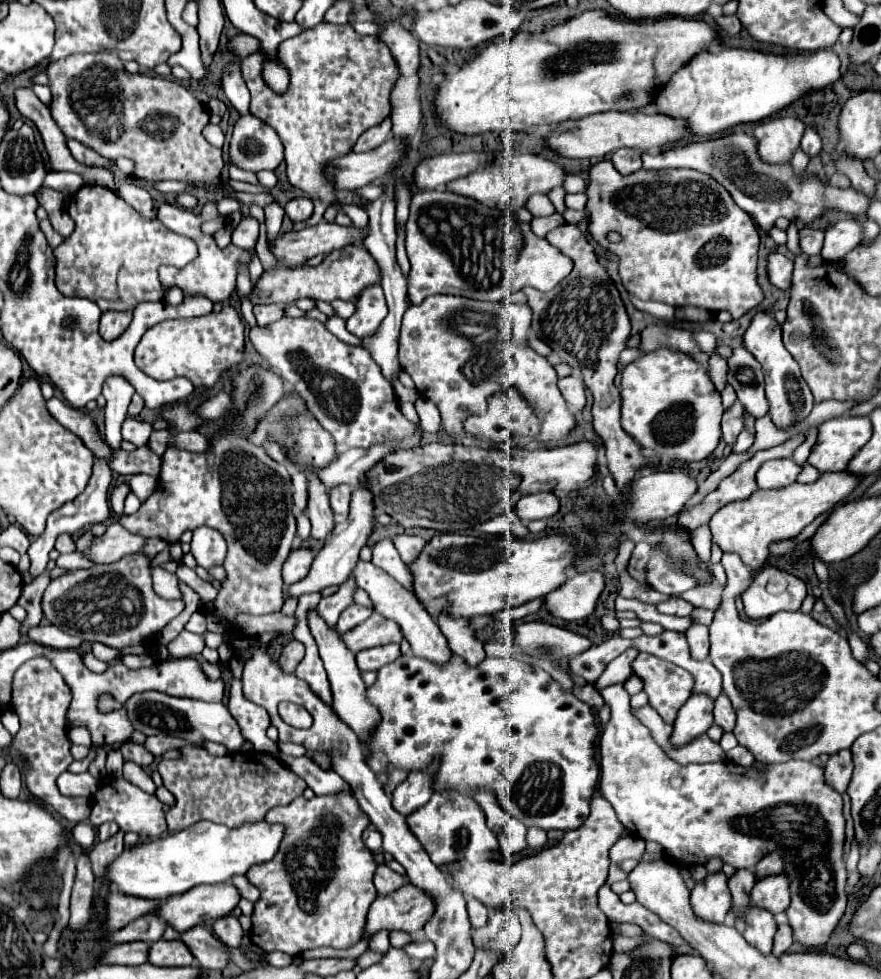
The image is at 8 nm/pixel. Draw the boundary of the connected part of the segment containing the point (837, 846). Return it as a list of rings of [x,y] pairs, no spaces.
[[[609,685],[601,689],[601,695],[611,707],[611,721],[603,727],[599,739],[601,793],[613,805],[625,829],[635,837],[659,843],[671,859],[681,861],[685,867],[705,865],[709,859],[719,857],[723,863],[729,863],[735,869],[753,869],[769,851],[781,851],[785,857],[785,873],[791,877],[791,905],[787,909],[787,919],[793,927],[795,939],[805,947],[823,947],[841,921],[847,903],[843,799],[835,789],[825,785],[823,767],[809,761],[767,765],[765,771],[733,765],[729,761],[679,765],[653,741],[649,729],[645,729],[645,725],[633,717],[629,693],[623,689],[623,685]]]

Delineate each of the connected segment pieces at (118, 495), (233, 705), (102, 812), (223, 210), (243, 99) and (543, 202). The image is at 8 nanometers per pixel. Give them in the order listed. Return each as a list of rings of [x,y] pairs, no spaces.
[[[125,483],[117,485],[117,487],[113,489],[113,493],[111,493],[111,509],[113,509],[119,517],[123,515],[123,501],[125,501],[127,493],[129,493],[129,485],[125,485]]]
[[[237,677],[231,679],[229,683],[229,703],[227,703],[231,715],[237,719],[241,733],[247,741],[253,743],[253,747],[259,753],[269,753],[269,755],[279,755],[277,743],[273,743],[271,739],[267,739],[265,731],[269,727],[269,715],[265,713],[265,709],[261,709],[259,705],[247,701],[243,697],[241,691],[241,681]]]
[[[105,777],[105,783],[99,785],[99,791],[93,795],[93,827],[99,827],[101,823],[115,821],[123,833],[137,833],[139,837],[161,837],[167,831],[163,803],[145,791],[141,791],[137,785],[129,783],[123,777]]]
[[[223,197],[223,199],[219,201],[219,213],[221,213],[221,215],[229,215],[233,212],[240,211],[241,203],[235,201],[235,199],[227,199],[227,197]]]
[[[231,65],[227,69],[229,75],[225,75],[225,93],[227,99],[233,103],[233,107],[237,107],[237,111],[241,115],[249,113],[249,89],[245,85],[245,81],[241,81],[241,73],[239,73],[239,65]]]
[[[535,193],[535,195],[529,197],[527,209],[529,209],[531,215],[535,215],[535,217],[543,217],[543,215],[553,215],[553,213],[555,213],[555,207],[553,207],[553,203],[549,201],[549,197],[547,197],[547,195],[541,195],[541,193]]]

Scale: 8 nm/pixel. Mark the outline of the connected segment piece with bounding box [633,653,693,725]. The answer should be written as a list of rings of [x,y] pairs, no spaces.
[[[649,653],[637,655],[633,661],[633,671],[645,681],[649,705],[653,705],[665,723],[673,725],[679,707],[693,693],[691,673]]]

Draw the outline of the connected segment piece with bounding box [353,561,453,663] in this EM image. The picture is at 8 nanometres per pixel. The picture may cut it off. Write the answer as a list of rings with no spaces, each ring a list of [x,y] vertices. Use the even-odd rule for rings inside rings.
[[[365,561],[357,563],[357,569],[353,571],[353,575],[357,577],[357,585],[369,593],[369,597],[371,597],[371,601],[375,605],[375,611],[383,613],[383,617],[389,617],[389,619],[397,621],[397,625],[401,625],[401,631],[405,633],[405,639],[411,643],[411,649],[413,649],[413,653],[417,657],[437,661],[437,663],[449,661],[449,657],[453,653],[451,653],[451,649],[447,645],[447,639],[441,633],[437,621],[433,617],[429,617],[429,613],[421,607],[421,603],[405,587],[401,587],[383,569],[375,567],[373,563],[365,563]]]

